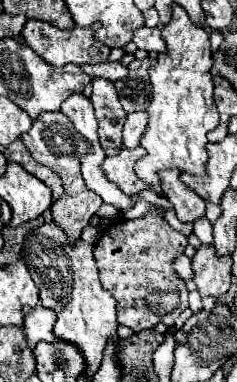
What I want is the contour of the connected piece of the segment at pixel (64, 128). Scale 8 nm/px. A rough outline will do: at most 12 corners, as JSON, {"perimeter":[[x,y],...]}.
{"perimeter":[[61,112],[21,136],[35,162],[63,180],[51,216],[71,240],[101,206],[85,186],[85,138]]}

